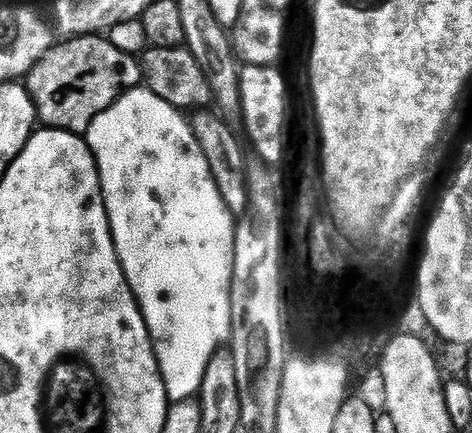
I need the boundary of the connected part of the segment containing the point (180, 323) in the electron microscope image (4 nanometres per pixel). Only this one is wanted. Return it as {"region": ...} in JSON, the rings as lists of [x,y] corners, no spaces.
{"region":[[[147,87],[129,88],[123,92],[116,101],[94,122],[90,122],[86,139],[90,150],[96,159],[98,174],[100,175],[100,189],[104,195],[104,205],[106,214],[110,222],[110,230],[114,238],[116,253],[120,259],[122,270],[126,274],[126,282],[138,302],[138,306],[144,315],[146,326],[150,330],[152,345],[158,358],[160,373],[166,386],[166,394],[172,404],[177,404],[183,400],[191,400],[199,393],[202,386],[202,378],[206,374],[206,366],[210,366],[210,358],[221,346],[227,345],[231,334],[231,280],[232,271],[234,270],[235,254],[235,232],[236,223],[232,212],[222,202],[222,194],[219,193],[218,186],[211,176],[210,166],[207,164],[206,156],[202,152],[202,146],[196,141],[195,134],[186,119],[185,113],[179,108],[175,108],[168,101],[156,96]]]}

